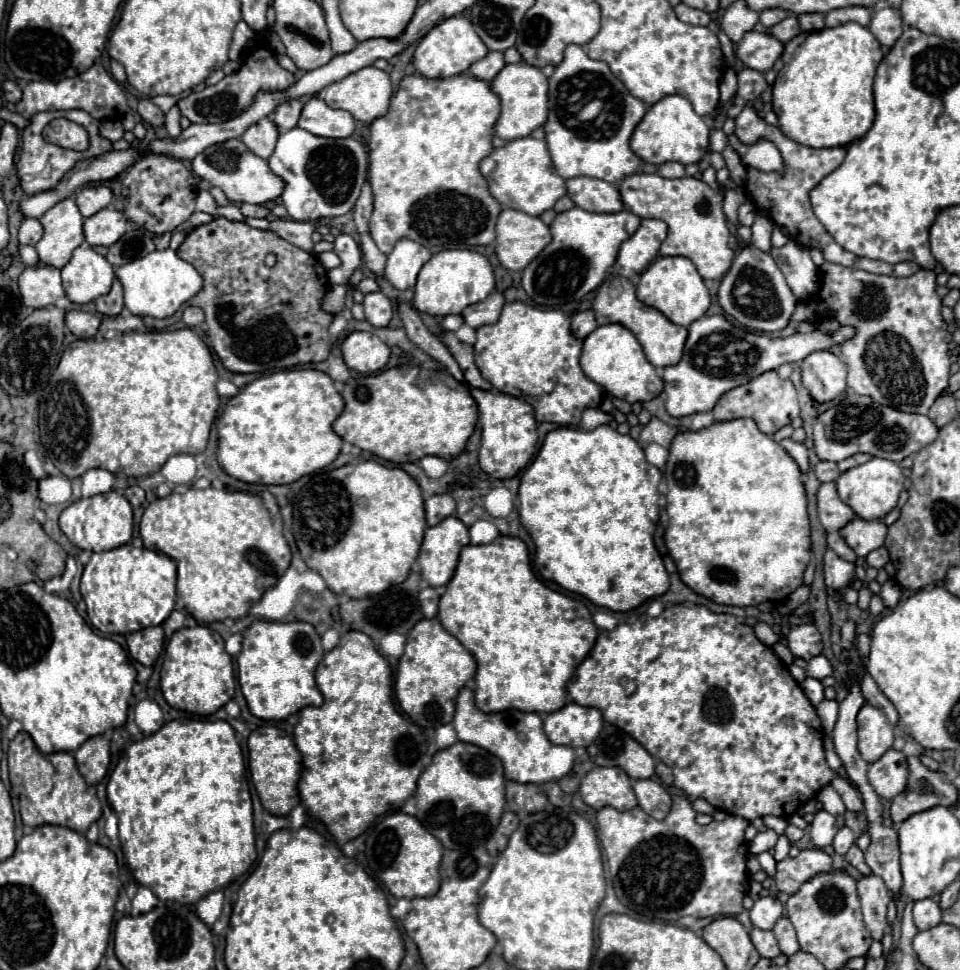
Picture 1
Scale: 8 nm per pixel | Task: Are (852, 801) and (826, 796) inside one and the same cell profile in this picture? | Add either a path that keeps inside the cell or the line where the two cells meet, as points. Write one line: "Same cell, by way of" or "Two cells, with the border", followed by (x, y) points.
Two cells, with the border (831, 784), (832, 787), (838, 792), (838, 795), (840, 795), (840, 797), (842, 798), (842, 801), (844, 802), (844, 805), (846, 806), (847, 810)

